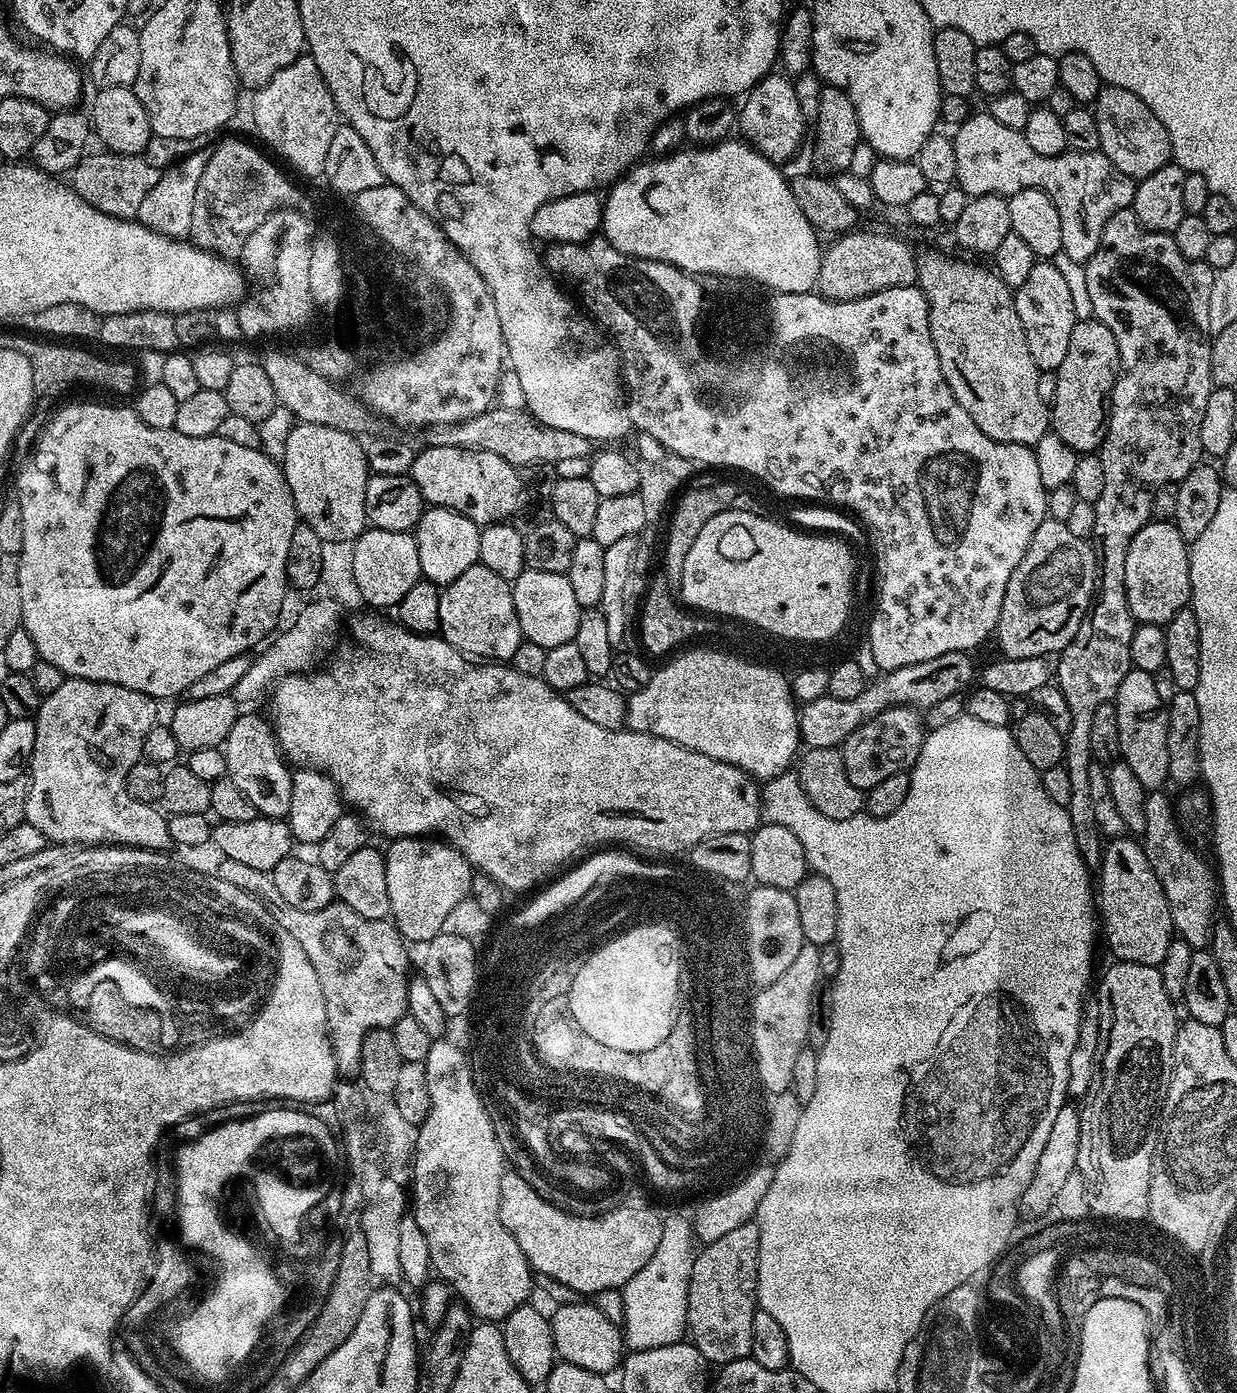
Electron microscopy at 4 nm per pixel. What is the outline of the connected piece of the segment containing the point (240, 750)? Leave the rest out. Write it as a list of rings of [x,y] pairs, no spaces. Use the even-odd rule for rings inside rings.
[[[245,711],[234,722],[230,734],[226,734],[222,751],[226,758],[227,779],[232,780],[234,786],[246,794],[246,798],[250,798],[257,813],[269,816],[271,820],[285,819],[290,810],[293,769],[280,751],[271,723],[265,717],[263,720],[262,717]]]

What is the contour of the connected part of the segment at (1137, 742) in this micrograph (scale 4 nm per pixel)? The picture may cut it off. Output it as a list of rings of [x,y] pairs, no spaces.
[[[1133,668],[1126,674],[1126,678],[1122,678],[1122,686],[1118,686],[1114,703],[1118,718],[1120,760],[1130,766],[1130,770],[1134,770],[1134,775],[1138,782],[1142,782],[1144,789],[1163,789],[1169,783],[1170,770],[1170,758],[1166,754],[1168,714],[1162,698],[1158,698],[1153,673]]]

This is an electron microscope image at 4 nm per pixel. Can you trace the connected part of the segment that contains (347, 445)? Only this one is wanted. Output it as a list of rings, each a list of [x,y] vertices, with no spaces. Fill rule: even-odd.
[[[297,422],[294,430],[290,430],[290,439],[286,442],[286,454],[282,461],[284,477],[290,486],[290,494],[294,498],[296,515],[312,527],[317,541],[342,542],[355,541],[369,527],[366,514],[366,486],[370,469],[366,462],[364,444],[353,433],[334,430],[330,426],[302,424]]]

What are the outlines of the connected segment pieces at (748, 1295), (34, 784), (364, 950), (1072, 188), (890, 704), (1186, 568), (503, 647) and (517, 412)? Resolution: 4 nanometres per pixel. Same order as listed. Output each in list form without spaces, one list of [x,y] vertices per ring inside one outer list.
[[[755,1222],[738,1225],[695,1253],[689,1278],[687,1331],[709,1365],[723,1366],[751,1357],[759,1279],[760,1226]]]
[[[75,678],[64,679],[61,688],[54,690],[54,694],[41,699],[40,708],[36,711],[34,717],[36,721],[36,737],[34,738],[34,754],[28,764],[26,773],[28,778],[28,797],[24,807],[24,818],[27,823],[38,826],[38,830],[42,830],[45,841],[51,842],[56,846],[77,846],[76,844],[84,844],[80,846],[127,846],[129,848],[149,848],[152,852],[163,853],[167,853],[173,847],[170,830],[168,829],[168,816],[159,807],[146,802],[138,802],[138,798],[134,798],[125,790],[123,779],[117,776],[116,780],[116,772],[127,774],[130,766],[134,766],[142,759],[146,734],[150,734],[150,730],[155,728],[158,723],[156,708],[158,708],[157,701],[146,694],[138,694],[138,690],[126,690],[126,686],[94,682],[93,680],[77,680]]]
[[[223,858],[219,863],[214,874],[222,878],[225,886],[238,886],[238,890],[246,890],[246,894],[261,900],[278,926],[298,938],[298,946],[302,946],[322,986],[337,1073],[359,1073],[360,1051],[366,1034],[379,1028],[391,1029],[408,1012],[410,973],[404,937],[391,919],[362,918],[362,914],[354,914],[350,906],[339,902],[322,906],[322,910],[297,910],[278,894],[269,873],[234,862],[234,858]]]
[[[980,110],[968,117],[966,122],[962,122],[955,129],[956,136],[951,137],[954,148],[954,157],[957,163],[955,183],[971,198],[982,194],[998,194],[999,196],[1013,196],[1018,194],[1018,190],[1042,190],[1058,206],[1058,218],[1062,221],[1062,246],[1061,252],[1066,254],[1066,258],[1074,258],[1074,262],[1084,264],[1098,250],[1102,242],[1102,230],[1106,230],[1106,222],[1118,210],[1131,208],[1136,193],[1137,181],[1131,176],[1122,174],[1106,154],[1099,152],[1073,152],[1071,150],[1058,154],[1057,156],[1047,156],[1037,154],[1026,142],[1023,132],[1010,130],[1010,126],[1002,126],[987,111]]]
[[[966,652],[941,654],[939,658],[930,658],[927,662],[914,662],[914,666],[902,666],[898,670],[877,675],[873,684],[872,681],[865,683],[858,698],[824,695],[816,701],[805,703],[799,709],[800,739],[808,748],[840,748],[844,739],[854,730],[858,730],[862,722],[882,714],[882,710],[905,706],[926,710],[942,702],[942,698],[959,696],[973,683],[971,680],[977,675],[978,668],[972,665],[972,658]]]
[[[1164,518],[1153,519],[1130,542],[1130,550],[1126,550],[1126,602],[1130,606],[1130,614],[1137,624],[1167,624],[1178,610],[1189,607],[1192,598],[1190,586],[1190,551],[1189,541],[1182,538],[1182,534],[1176,529],[1175,523]]]
[[[482,563],[470,566],[462,578],[441,591],[438,618],[439,635],[450,642],[450,646],[469,658],[479,658],[484,662],[511,661],[522,639],[518,614],[514,610],[511,583],[498,578],[494,570],[486,570]]]
[[[493,406],[461,424],[438,424],[427,429],[427,443],[431,446],[473,448],[498,454],[498,458],[506,458],[506,462],[517,466],[557,466],[593,455],[593,441],[582,438],[582,434],[570,434],[570,430],[554,430],[541,424],[523,407],[520,408]]]

